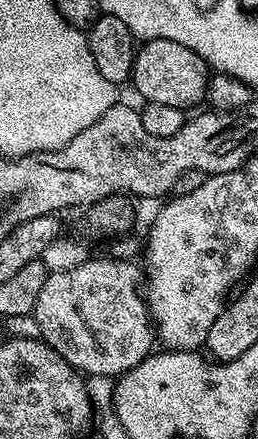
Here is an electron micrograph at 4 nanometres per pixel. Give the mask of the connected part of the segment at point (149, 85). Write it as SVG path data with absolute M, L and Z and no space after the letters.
M149 40L136 51L130 83L139 91L140 101L190 110L194 104L204 103L208 79L207 63L189 50L189 46L168 40Z

